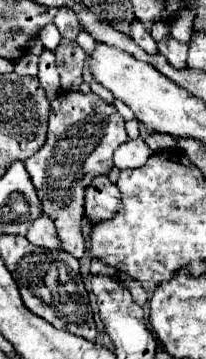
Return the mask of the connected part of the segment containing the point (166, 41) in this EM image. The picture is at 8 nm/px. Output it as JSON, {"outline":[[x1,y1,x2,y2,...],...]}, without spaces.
{"outline":[[165,36,161,42,157,42,157,50,159,50,159,54,163,54,171,62,171,66,175,66,175,68,187,66,189,46,185,42,175,40,173,36]]}

